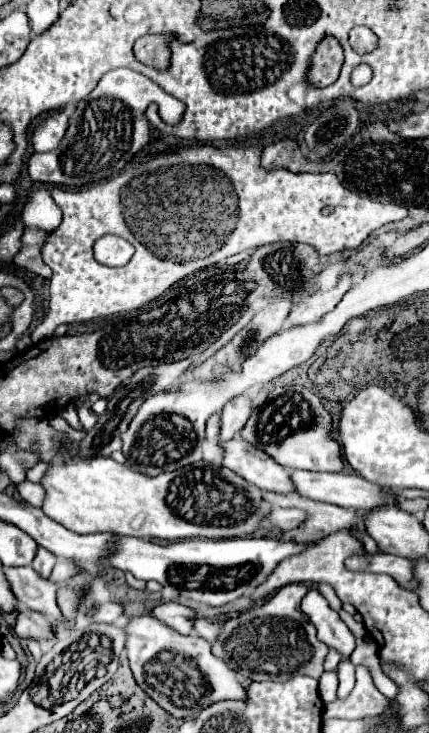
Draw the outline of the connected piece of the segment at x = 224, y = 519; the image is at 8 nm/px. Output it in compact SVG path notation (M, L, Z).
M63 443L59 445L59 449L63 447L63 455L59 455L59 459L51 461L47 473L43 475L43 479L39 481L41 487L45 489L45 501L43 501L43 511L47 517L51 517L53 521L61 523L63 527L75 531L75 533L97 533L97 531L109 531L109 533L117 533L117 535L133 535L133 537L159 537L159 539L171 539L171 541L177 541L177 539L191 539L191 537L209 537L209 539L221 539L221 537L245 537L249 535L257 525L259 521L269 513L269 503L261 499L261 489L247 483L243 477L235 475L233 471L221 467L221 465L215 465L215 463L205 463L205 461L199 461L197 465L191 465L185 467L185 469L177 469L173 473L161 473L157 477L149 477L149 475L143 475L143 473L137 473L133 469L127 469L125 465L119 465L117 461L113 461L111 457L95 457L95 459L83 459L79 455L79 445L77 443Z

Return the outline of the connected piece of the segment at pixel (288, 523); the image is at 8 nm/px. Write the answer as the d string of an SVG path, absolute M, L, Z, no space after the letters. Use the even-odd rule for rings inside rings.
M273 509L267 517L267 521L271 521L281 531L289 531L297 527L303 519L305 519L305 513L301 509Z

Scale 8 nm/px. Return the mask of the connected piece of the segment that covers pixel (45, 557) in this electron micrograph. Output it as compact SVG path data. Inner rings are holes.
M39 547L39 551L37 551L37 555L35 555L31 567L37 569L37 573L41 573L41 577L47 577L47 575L51 575L51 571L53 571L55 559L57 559L57 557L55 557L53 553L49 553L47 549Z

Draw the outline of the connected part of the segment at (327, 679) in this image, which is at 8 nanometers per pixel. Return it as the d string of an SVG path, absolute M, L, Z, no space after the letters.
M325 671L319 677L319 695L325 703L335 701L335 691L337 691L337 673L335 671Z

